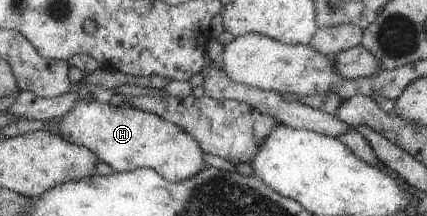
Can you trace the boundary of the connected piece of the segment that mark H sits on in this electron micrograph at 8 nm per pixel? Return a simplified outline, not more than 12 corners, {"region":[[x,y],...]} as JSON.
{"region":[[96,101],[57,124],[117,172],[171,182],[203,170],[199,142],[159,115]]}

